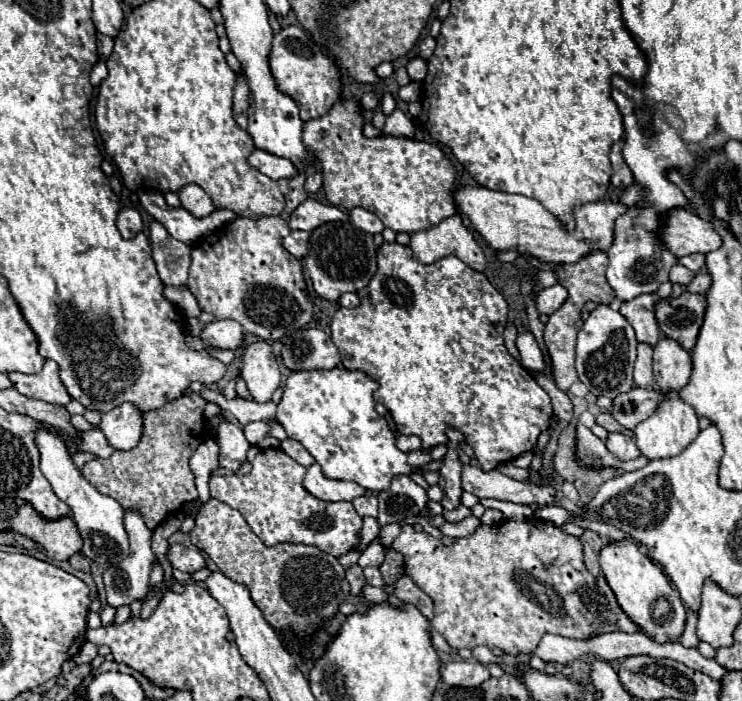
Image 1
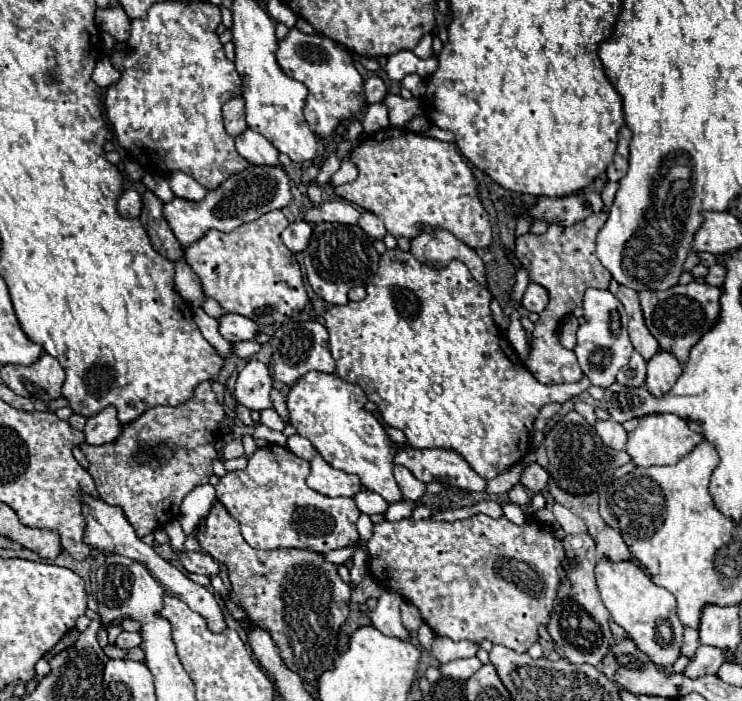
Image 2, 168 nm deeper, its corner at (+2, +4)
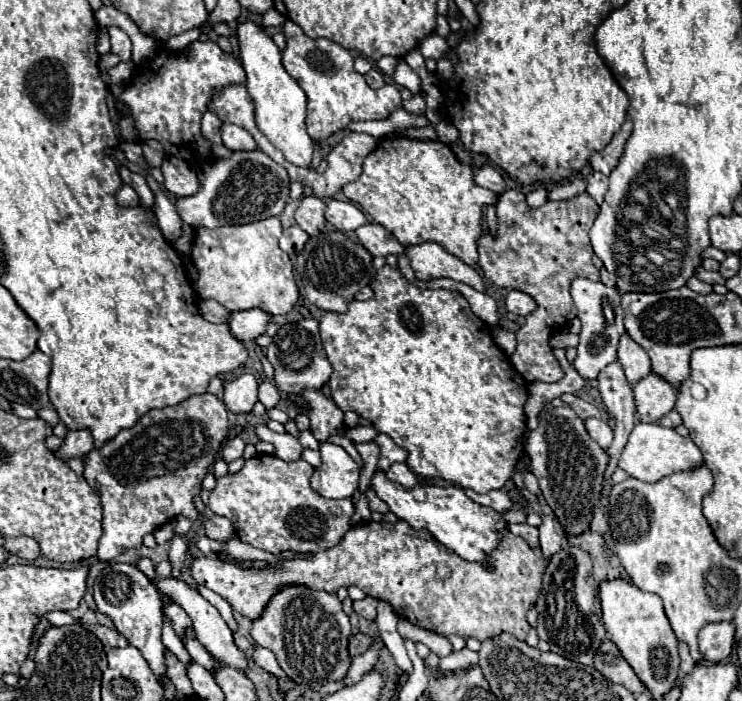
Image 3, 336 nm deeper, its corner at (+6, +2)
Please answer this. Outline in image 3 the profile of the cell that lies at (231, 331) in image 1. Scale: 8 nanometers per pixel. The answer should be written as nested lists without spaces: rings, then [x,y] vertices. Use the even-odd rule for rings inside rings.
[[[259,308],[243,310],[243,312],[233,312],[229,318],[231,334],[241,340],[241,342],[251,342],[257,336],[265,334],[265,328],[269,324],[271,316]]]

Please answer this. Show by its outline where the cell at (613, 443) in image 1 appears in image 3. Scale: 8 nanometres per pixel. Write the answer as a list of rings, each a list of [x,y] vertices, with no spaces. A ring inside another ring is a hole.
[[[589,418],[589,420],[585,420],[585,428],[587,428],[589,436],[591,436],[601,448],[609,446],[609,442],[613,440],[613,430],[611,430],[609,424],[607,424],[605,420],[601,420],[601,418]]]

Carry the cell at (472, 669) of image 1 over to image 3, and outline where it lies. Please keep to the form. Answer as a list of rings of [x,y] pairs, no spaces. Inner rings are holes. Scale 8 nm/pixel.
[[[463,648],[459,652],[451,652],[449,656],[441,658],[439,668],[443,672],[453,672],[453,670],[467,670],[471,666],[477,666],[477,652],[471,652],[469,648]]]

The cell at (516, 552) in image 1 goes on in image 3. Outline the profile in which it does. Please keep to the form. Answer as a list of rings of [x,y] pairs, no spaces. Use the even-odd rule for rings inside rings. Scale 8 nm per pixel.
[[[397,520],[395,524],[391,522],[367,522],[349,528],[343,538],[339,540],[337,546],[309,554],[309,558],[281,558],[277,562],[269,562],[265,568],[241,568],[231,560],[221,560],[217,554],[215,556],[203,556],[197,558],[191,564],[191,574],[197,580],[197,584],[207,586],[209,590],[217,592],[223,596],[233,610],[243,614],[249,620],[257,620],[261,612],[265,610],[267,602],[281,592],[285,586],[305,586],[311,590],[325,590],[325,592],[337,592],[341,586],[357,586],[365,594],[385,600],[393,606],[393,610],[409,620],[415,626],[427,628],[431,632],[449,636],[457,634],[461,638],[477,638],[483,642],[485,638],[493,638],[501,632],[509,632],[515,638],[525,640],[529,632],[527,624],[527,610],[531,604],[535,604],[539,592],[541,592],[541,576],[545,572],[547,560],[543,558],[541,550],[531,550],[527,542],[511,532],[505,532],[505,538],[499,542],[497,550],[489,554],[489,564],[491,570],[485,570],[485,566],[477,562],[467,562],[459,558],[453,550],[441,546],[427,530],[413,530],[405,520]]]

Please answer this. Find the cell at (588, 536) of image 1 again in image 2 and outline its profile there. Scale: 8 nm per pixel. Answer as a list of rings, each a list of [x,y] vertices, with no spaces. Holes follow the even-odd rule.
[[[583,532],[583,534],[567,534],[563,538],[565,546],[565,560],[563,560],[563,570],[565,570],[565,582],[559,588],[551,620],[549,620],[549,634],[555,640],[555,646],[563,652],[563,656],[571,664],[591,664],[599,666],[603,656],[609,650],[609,610],[605,608],[599,588],[595,582],[595,562],[597,562],[597,552],[595,552],[595,542],[593,538]]]

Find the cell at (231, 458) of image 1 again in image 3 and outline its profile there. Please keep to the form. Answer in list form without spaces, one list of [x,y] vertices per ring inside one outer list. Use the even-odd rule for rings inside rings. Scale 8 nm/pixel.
[[[233,438],[233,440],[229,440],[229,442],[223,446],[223,450],[221,450],[221,458],[229,464],[229,462],[241,458],[241,456],[243,456],[243,450],[245,450],[243,440],[241,440],[241,438]]]

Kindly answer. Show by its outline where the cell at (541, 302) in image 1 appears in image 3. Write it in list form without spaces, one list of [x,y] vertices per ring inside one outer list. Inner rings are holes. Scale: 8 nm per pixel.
[[[511,290],[505,298],[505,308],[517,316],[527,316],[529,312],[535,310],[535,302],[533,298],[529,298],[529,294],[519,292],[519,290]]]

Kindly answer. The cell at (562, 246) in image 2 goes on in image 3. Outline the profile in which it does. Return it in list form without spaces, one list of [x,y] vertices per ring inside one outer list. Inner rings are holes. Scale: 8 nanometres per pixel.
[[[505,190],[499,194],[495,208],[497,234],[489,234],[487,230],[479,236],[479,266],[495,286],[521,290],[537,302],[535,312],[525,316],[525,324],[517,332],[517,350],[511,356],[511,364],[529,382],[557,382],[563,378],[563,370],[547,346],[547,338],[559,330],[567,330],[569,322],[577,316],[569,296],[571,280],[577,276],[599,280],[599,270],[591,262],[593,248],[589,244],[589,230],[599,206],[585,192],[569,200],[547,200],[539,208],[529,208],[523,192]]]

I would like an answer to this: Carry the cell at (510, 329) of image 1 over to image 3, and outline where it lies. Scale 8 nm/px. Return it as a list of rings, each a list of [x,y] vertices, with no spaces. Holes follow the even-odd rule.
[[[423,242],[417,246],[409,246],[405,254],[411,260],[411,268],[415,270],[415,276],[419,280],[433,280],[433,278],[453,278],[457,282],[469,284],[471,288],[485,292],[481,276],[475,272],[475,268],[463,264],[459,258],[443,250],[435,242]]]

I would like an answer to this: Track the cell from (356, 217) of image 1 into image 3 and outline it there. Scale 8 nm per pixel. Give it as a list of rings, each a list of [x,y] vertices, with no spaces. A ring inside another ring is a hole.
[[[365,224],[357,228],[355,234],[371,256],[387,256],[387,254],[399,256],[405,252],[405,248],[397,242],[397,238],[379,224]]]

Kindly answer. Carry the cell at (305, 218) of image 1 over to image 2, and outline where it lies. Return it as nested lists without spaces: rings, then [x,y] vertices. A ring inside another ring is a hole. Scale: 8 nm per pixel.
[[[329,200],[321,206],[311,206],[305,210],[305,222],[341,222],[355,224],[361,212],[343,200]]]

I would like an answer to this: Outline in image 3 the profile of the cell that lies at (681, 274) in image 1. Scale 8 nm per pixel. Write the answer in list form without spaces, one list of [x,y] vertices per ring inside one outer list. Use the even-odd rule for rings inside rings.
[[[697,268],[697,278],[701,278],[707,284],[725,284],[725,278],[719,272],[709,272],[705,268]]]

